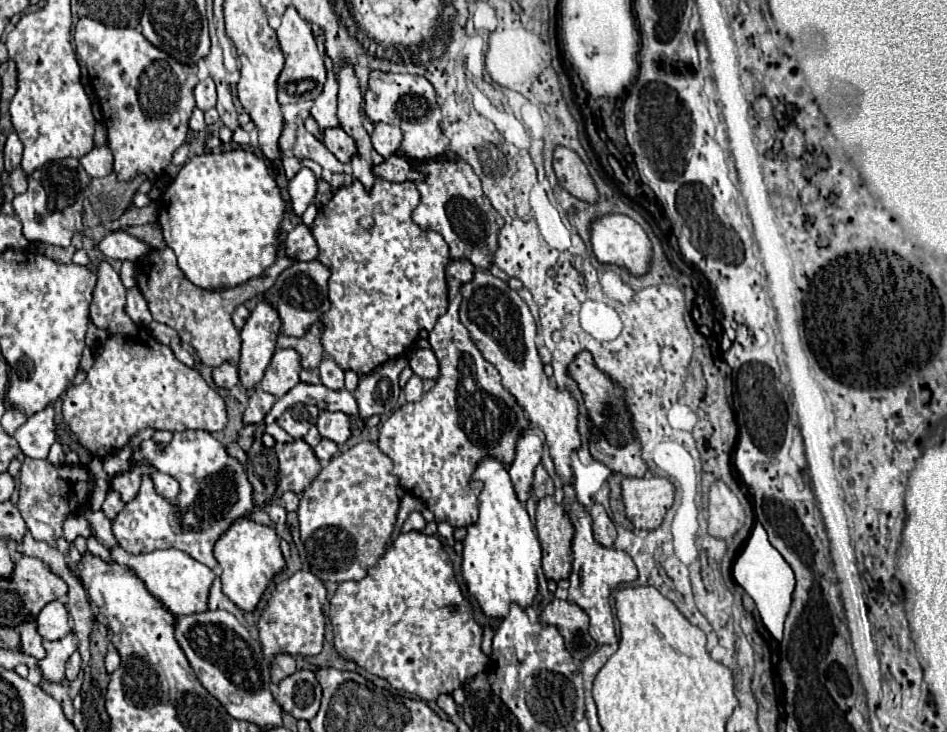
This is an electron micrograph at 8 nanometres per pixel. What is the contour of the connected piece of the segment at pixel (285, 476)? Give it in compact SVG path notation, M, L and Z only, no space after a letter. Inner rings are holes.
M294 440L290 444L276 444L276 458L280 460L280 482L276 488L276 496L272 500L278 500L282 492L290 490L294 494L300 494L320 472L320 462L314 454L314 450L304 440Z

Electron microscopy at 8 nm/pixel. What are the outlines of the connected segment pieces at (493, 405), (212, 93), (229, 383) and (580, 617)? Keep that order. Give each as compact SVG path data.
M468 260L450 262L446 268L448 274L448 288L450 288L450 306L444 316L438 318L436 326L430 332L430 346L440 362L440 376L432 390L428 390L420 402L400 406L382 426L378 434L378 448L394 462L392 474L398 476L400 486L420 498L428 510L434 514L436 522L448 522L450 526L472 526L478 518L476 500L480 494L480 482L472 482L472 474L480 464L480 458L500 458L504 466L510 466L516 456L516 442L520 440L520 432L530 428L530 420L524 414L524 408L512 398L508 390L500 384L498 370L484 360L480 350L468 336L466 326L458 320L458 306L460 306L460 284L470 282L474 274L474 266Z
M212 78L200 80L198 86L194 88L194 96L196 96L196 106L200 110L210 110L216 104L216 86Z
M224 362L222 366L212 370L212 380L218 388L232 388L238 384L238 368L234 364Z
M552 600L540 614L540 622L556 626L564 638L566 650L572 654L574 662L580 664L584 658L596 652L598 644L588 634L588 616L576 604L568 600Z

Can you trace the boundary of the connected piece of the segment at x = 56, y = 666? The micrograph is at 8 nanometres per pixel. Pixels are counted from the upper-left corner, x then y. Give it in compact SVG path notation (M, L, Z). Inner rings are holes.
M68 634L62 640L56 640L56 642L44 640L42 646L46 650L46 656L42 660L38 660L38 672L50 684L64 680L64 664L70 658L70 654L76 650L72 634Z

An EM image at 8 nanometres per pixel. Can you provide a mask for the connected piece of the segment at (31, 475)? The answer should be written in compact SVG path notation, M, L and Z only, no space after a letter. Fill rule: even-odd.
M26 458L20 470L20 500L18 510L36 540L56 546L56 538L62 536L62 522L66 516L76 514L80 504L92 494L92 478L82 466L52 466L48 460Z

